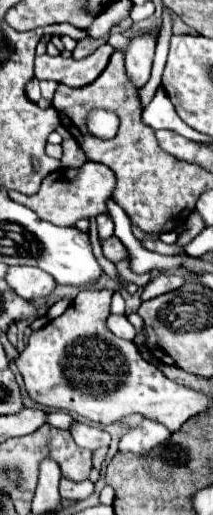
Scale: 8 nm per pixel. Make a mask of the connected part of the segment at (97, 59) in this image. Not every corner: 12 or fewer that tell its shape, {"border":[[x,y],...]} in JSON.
{"border":[[102,45],[82,61],[42,55],[34,77],[84,87],[104,71],[114,49]]}

